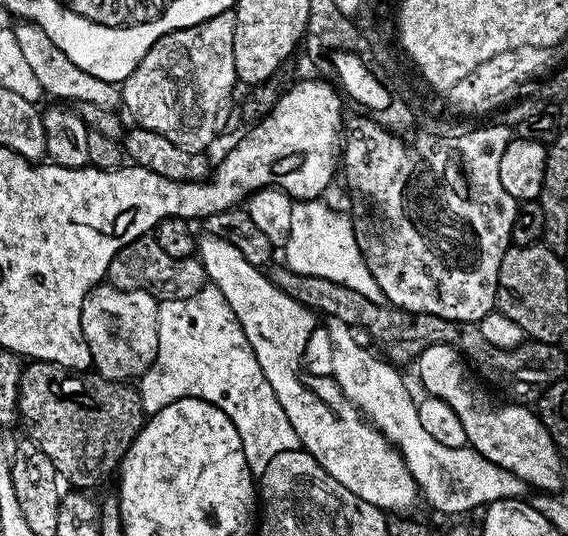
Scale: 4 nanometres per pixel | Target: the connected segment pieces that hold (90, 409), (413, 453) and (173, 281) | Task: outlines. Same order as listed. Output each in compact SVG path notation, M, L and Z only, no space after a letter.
M42 360L24 364L24 373L20 375L20 393L18 394L18 420L26 431L27 439L54 462L54 470L61 481L68 480L73 489L92 490L96 480L117 471L121 460L128 453L134 438L140 433L146 413L140 393L131 383L122 380L108 380L105 376L89 370L83 374L73 374L57 365Z
M334 319L327 323L328 340L332 343L332 379L360 415L400 451L400 457L406 462L425 501L428 499L440 512L472 512L495 500L515 500L525 495L526 485L522 478L490 462L471 446L455 448L442 446L442 442L436 441L418 419L420 405L417 397L412 397L407 382L400 377L401 369L375 351L372 353L363 348L356 341L357 333L349 325Z
M151 235L139 236L134 242L122 246L110 262L106 280L115 288L142 290L160 300L190 298L190 294L198 294L198 290L206 284L204 267L199 259L192 256L170 258L170 254L164 253Z

